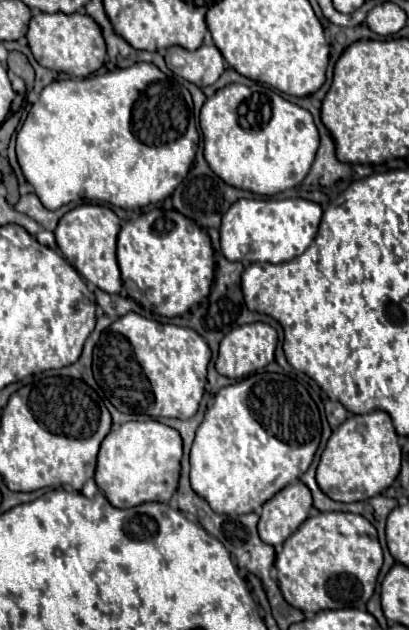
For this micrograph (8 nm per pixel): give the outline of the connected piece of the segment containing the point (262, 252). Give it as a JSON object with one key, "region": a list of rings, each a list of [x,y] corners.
{"region":[[[242,198],[236,200],[222,218],[220,246],[228,260],[236,262],[288,262],[302,254],[318,232],[322,208],[316,202],[302,198]]]}

